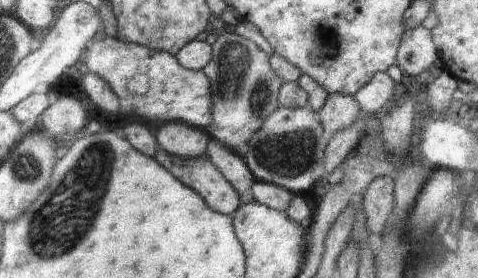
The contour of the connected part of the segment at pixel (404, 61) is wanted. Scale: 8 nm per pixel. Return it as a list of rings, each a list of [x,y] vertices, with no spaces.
[[[423,26],[405,31],[398,49],[398,67],[409,80],[414,80],[439,60],[430,30]]]

